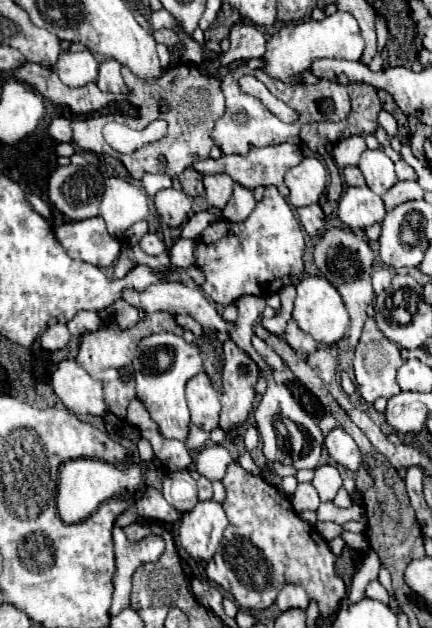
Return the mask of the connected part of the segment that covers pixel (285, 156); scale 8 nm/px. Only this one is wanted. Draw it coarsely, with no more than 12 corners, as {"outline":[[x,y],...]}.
{"outline":[[293,144],[249,148],[245,156],[197,160],[199,174],[227,174],[255,190],[275,186],[303,160]]}

